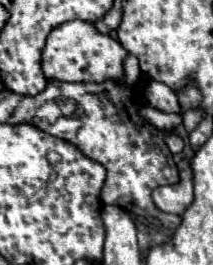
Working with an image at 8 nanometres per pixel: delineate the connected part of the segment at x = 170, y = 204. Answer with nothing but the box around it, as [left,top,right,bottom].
[153,182,193,214]

